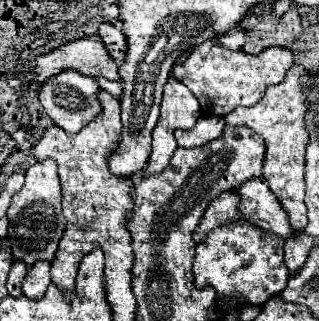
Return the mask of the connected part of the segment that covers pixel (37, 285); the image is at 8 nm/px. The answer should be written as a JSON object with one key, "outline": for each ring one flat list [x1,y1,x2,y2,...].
{"outline":[[45,260,37,262,37,266,33,266,27,272,27,278,23,282,23,294,29,296,31,300,41,300,45,296,45,290,51,284,49,270,51,270,51,262,45,262]]}

